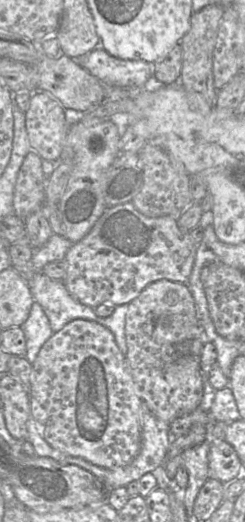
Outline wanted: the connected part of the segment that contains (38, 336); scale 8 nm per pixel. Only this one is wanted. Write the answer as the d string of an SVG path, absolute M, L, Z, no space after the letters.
M33 302L27 320L20 327L26 339L25 357L30 363L33 363L43 344L54 333L39 303Z

